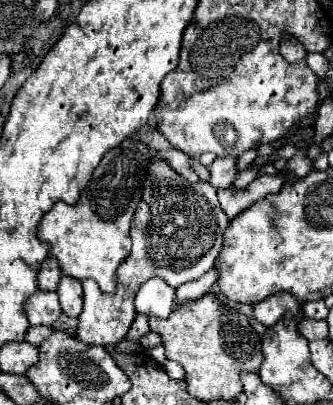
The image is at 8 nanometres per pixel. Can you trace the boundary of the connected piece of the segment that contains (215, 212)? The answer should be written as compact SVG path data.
M168 165L148 167L142 183L142 199L132 219L132 253L118 267L118 286L114 293L102 293L93 279L82 281L83 308L76 337L90 345L122 341L136 317L134 297L138 287L150 277L170 279L170 287L174 289L202 277L222 251L228 223L212 185L206 181L184 181Z

